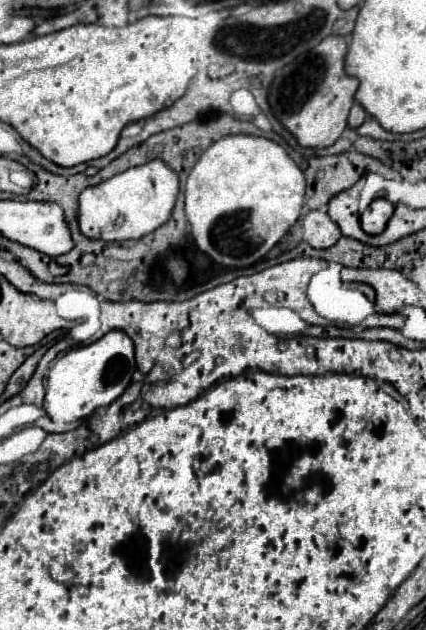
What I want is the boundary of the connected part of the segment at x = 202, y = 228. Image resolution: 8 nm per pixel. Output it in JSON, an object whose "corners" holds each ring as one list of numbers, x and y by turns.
{"corners":[[235,134,211,144,185,184,185,212,197,248,217,264,247,268,259,262,297,222,303,208,305,176,277,142]]}

